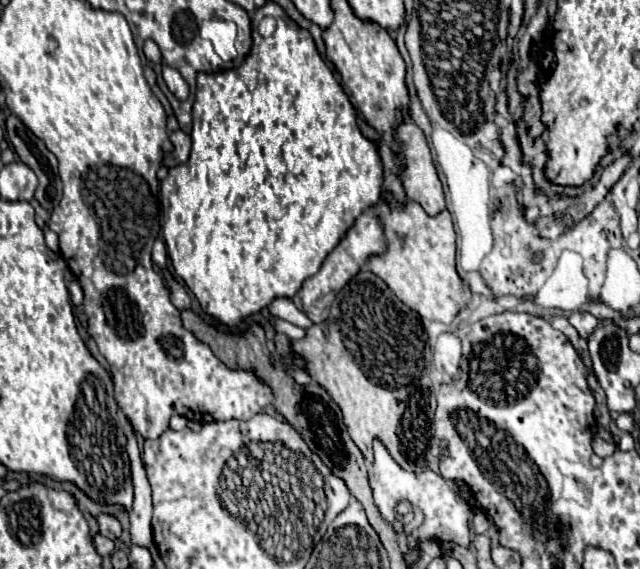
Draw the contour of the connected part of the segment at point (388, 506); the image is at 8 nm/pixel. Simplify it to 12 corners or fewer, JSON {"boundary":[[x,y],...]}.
{"boundary":[[374,438],[368,482],[392,522],[408,500],[424,522],[408,536],[470,548],[470,506],[430,468],[406,472]]}

